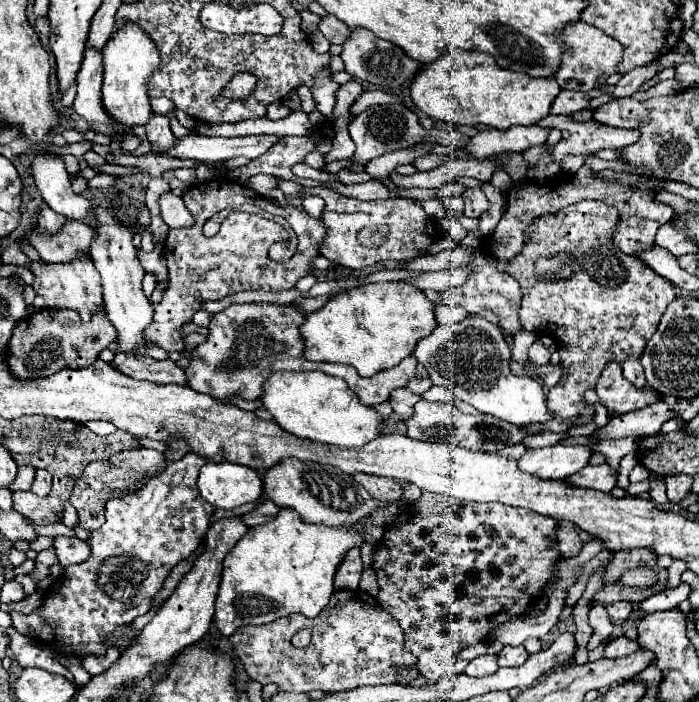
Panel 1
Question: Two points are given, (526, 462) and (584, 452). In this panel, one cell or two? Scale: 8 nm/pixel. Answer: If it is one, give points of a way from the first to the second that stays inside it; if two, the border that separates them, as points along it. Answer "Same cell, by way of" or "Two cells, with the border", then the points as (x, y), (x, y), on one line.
Same cell, by way of (531, 463)

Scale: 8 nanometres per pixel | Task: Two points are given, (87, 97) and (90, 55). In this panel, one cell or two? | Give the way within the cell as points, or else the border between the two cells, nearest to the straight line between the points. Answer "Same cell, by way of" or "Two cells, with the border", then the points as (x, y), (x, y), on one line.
Same cell, by way of (87, 95)

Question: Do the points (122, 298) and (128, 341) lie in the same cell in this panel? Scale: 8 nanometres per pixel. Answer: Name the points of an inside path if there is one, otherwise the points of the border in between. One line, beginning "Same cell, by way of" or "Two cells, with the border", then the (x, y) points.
Same cell, by way of (130, 314)

